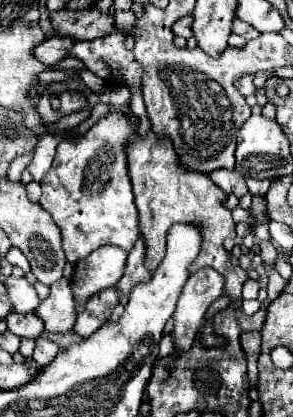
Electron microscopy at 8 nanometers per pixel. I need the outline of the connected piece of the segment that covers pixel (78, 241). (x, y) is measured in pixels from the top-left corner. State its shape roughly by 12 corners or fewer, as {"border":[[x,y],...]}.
{"border":[[112,112],[58,144],[40,204],[76,264],[140,236]]}

